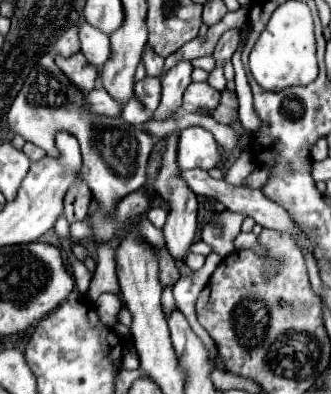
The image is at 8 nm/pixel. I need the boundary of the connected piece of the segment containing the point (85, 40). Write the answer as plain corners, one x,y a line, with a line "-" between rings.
78,21
78,39
80,39
80,51
92,65
104,65
110,57
110,39
94,29
86,21

